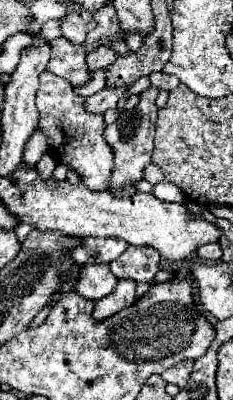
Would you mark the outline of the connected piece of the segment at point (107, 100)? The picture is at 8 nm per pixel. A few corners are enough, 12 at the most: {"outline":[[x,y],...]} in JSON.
{"outline":[[127,88],[107,90],[87,98],[85,110],[103,114],[115,108]]}

